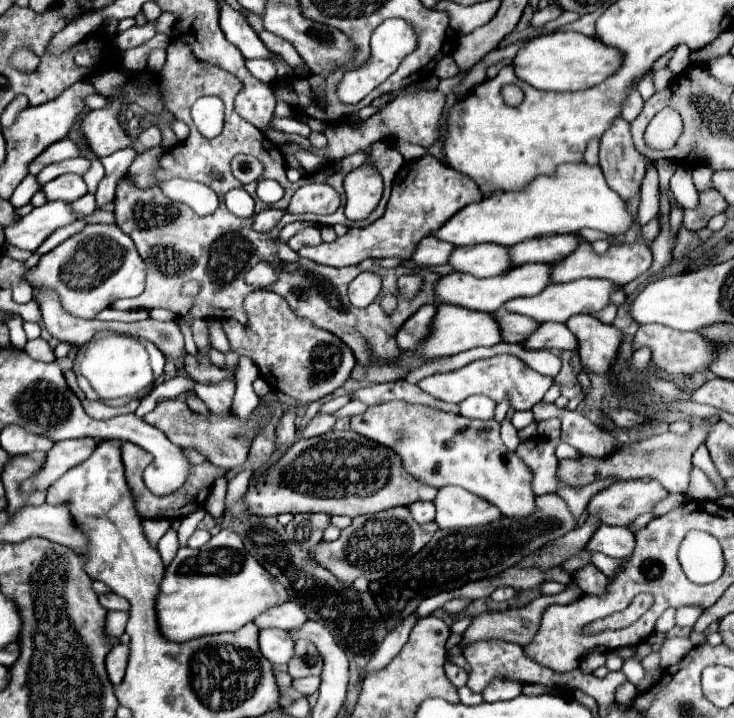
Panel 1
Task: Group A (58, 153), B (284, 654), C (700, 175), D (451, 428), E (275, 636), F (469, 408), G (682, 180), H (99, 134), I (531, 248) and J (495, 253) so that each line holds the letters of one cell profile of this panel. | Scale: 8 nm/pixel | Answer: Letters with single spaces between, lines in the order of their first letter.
A
B E
C
D
F
G
H
I
J

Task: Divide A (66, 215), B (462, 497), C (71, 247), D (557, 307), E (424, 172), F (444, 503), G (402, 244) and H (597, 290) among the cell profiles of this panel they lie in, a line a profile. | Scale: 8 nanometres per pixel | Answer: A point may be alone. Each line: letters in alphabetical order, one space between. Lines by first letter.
A
B F
C
D H
E G

